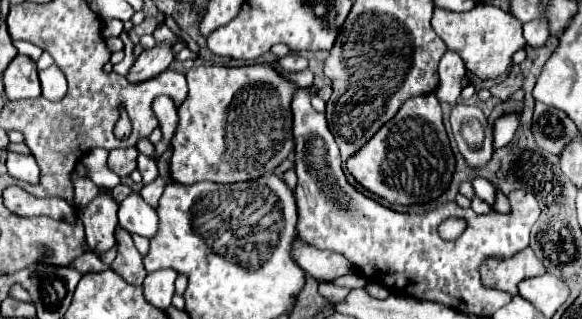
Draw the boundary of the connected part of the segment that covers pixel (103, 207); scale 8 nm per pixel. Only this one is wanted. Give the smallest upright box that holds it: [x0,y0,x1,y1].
[78,188,118,256]

